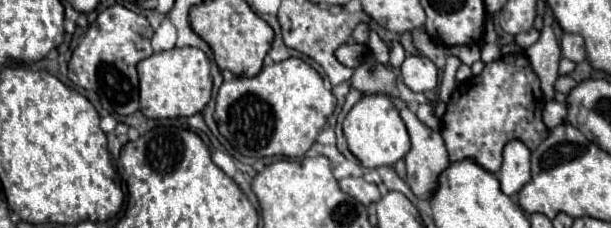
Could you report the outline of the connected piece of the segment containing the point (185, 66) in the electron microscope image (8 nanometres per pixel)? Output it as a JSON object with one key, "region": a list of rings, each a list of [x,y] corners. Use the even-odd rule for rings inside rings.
{"region":[[[183,47],[163,53],[153,53],[137,65],[139,71],[139,95],[141,113],[149,119],[173,119],[191,117],[201,113],[211,99],[213,79],[209,73],[209,59],[201,49]]]}

